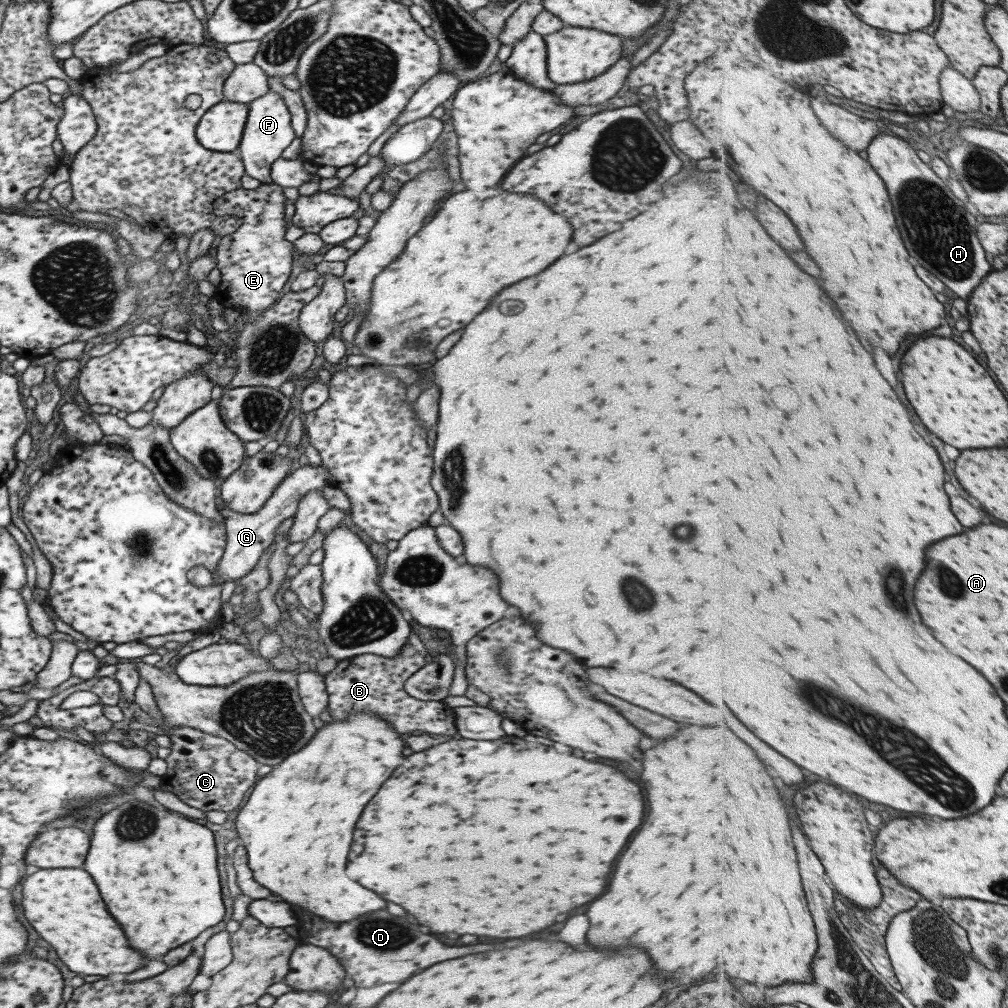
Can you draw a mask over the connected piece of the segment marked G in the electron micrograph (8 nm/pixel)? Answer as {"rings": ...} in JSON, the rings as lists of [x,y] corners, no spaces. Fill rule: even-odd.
{"rings":[[[307,464],[294,470],[288,475],[270,495],[264,506],[256,513],[242,514],[234,512],[228,507],[219,508],[219,512],[226,527],[226,551],[222,556],[219,568],[216,570],[219,576],[225,580],[241,579],[248,574],[260,559],[260,556],[270,544],[274,543],[274,532],[276,527],[286,518],[294,516],[300,504],[300,497],[308,494],[310,490],[321,489],[323,486],[330,486],[330,474],[324,466],[313,466]]]}

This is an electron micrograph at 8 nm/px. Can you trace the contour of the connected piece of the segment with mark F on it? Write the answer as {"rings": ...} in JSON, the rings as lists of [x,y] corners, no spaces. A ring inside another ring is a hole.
{"rings":[[[269,90],[264,96],[256,98],[248,106],[248,117],[244,126],[242,141],[240,142],[240,154],[248,176],[256,178],[261,183],[272,183],[271,166],[280,158],[282,152],[287,149],[295,139],[295,133],[291,126],[291,113],[285,104],[282,95],[274,90]]]}

